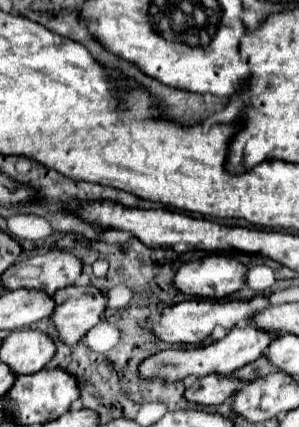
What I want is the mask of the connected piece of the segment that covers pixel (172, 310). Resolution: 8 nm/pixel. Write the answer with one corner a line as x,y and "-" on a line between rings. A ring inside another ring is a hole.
256,296
250,302
204,302
204,300
184,300
180,304
174,306
166,306
158,312
158,322
152,322
150,318
144,320
142,328
150,334
154,334
156,338
160,338
162,342
170,342
170,344
202,344
210,332
214,330
214,326
224,326
224,328
232,328
240,322
248,322
256,312
264,310
268,306
268,300
264,296

